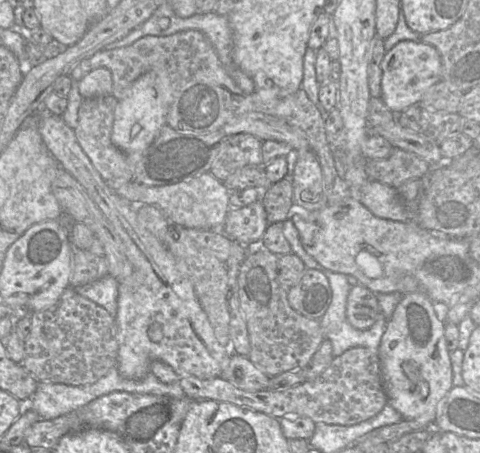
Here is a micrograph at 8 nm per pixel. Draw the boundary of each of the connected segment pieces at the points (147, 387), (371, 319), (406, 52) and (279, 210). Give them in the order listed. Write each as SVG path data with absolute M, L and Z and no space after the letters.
M112 368L104 377L93 384L83 386L73 386L52 382L38 382L35 393L28 401L23 401L24 409L31 409L38 413L41 419L50 420L68 414L98 397L112 392L128 392L138 394L152 394L159 396L171 396L181 398L184 392L178 382L166 384L161 382L152 372L139 380L127 379L122 377L117 368Z
M363 285L351 288L346 305L346 316L356 329L365 330L381 317L376 294Z
M404 40L386 51L382 61L381 98L395 114L421 101L428 89L442 78L438 51L422 41Z
M288 173L282 180L262 190L261 203L269 224L283 222L295 209L293 205L292 176Z

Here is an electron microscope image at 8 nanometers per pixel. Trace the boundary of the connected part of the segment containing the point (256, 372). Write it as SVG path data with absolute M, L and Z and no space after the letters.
M237 353L227 358L227 366L220 377L241 390L251 392L268 390L271 378L256 367L248 357Z

